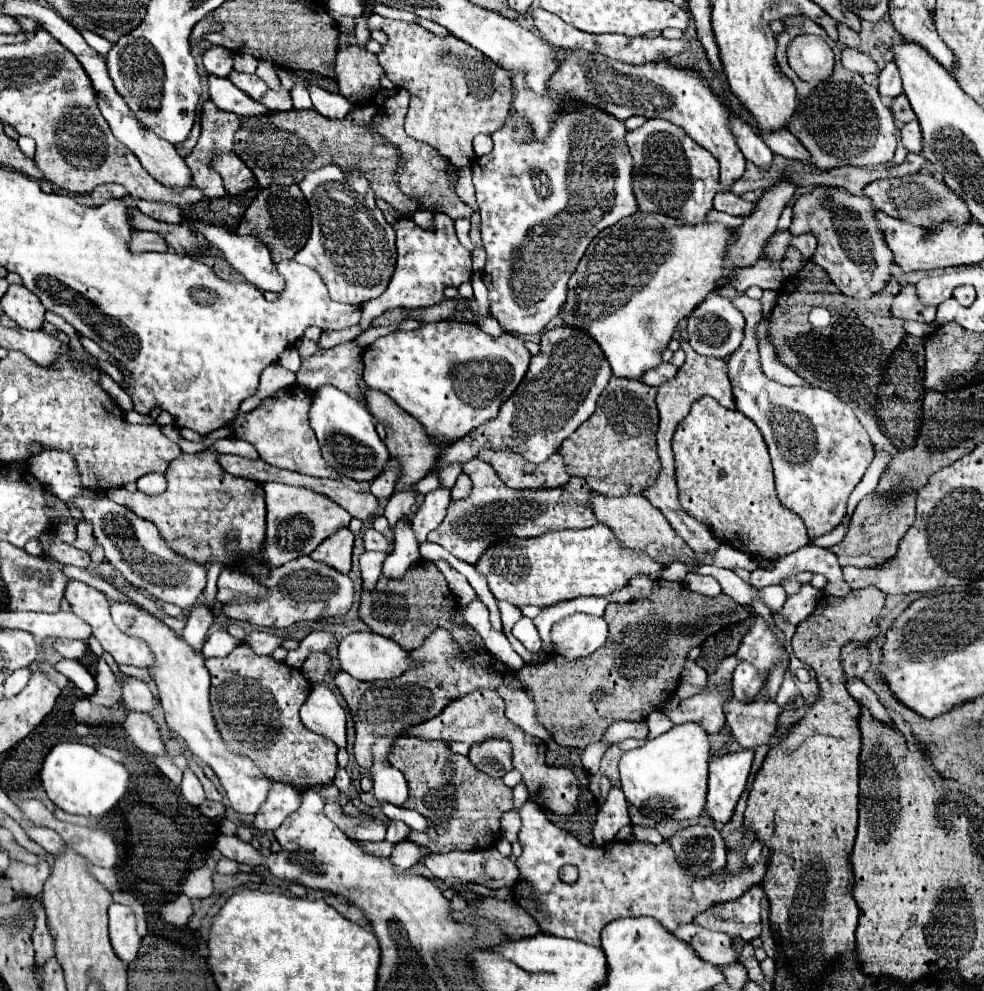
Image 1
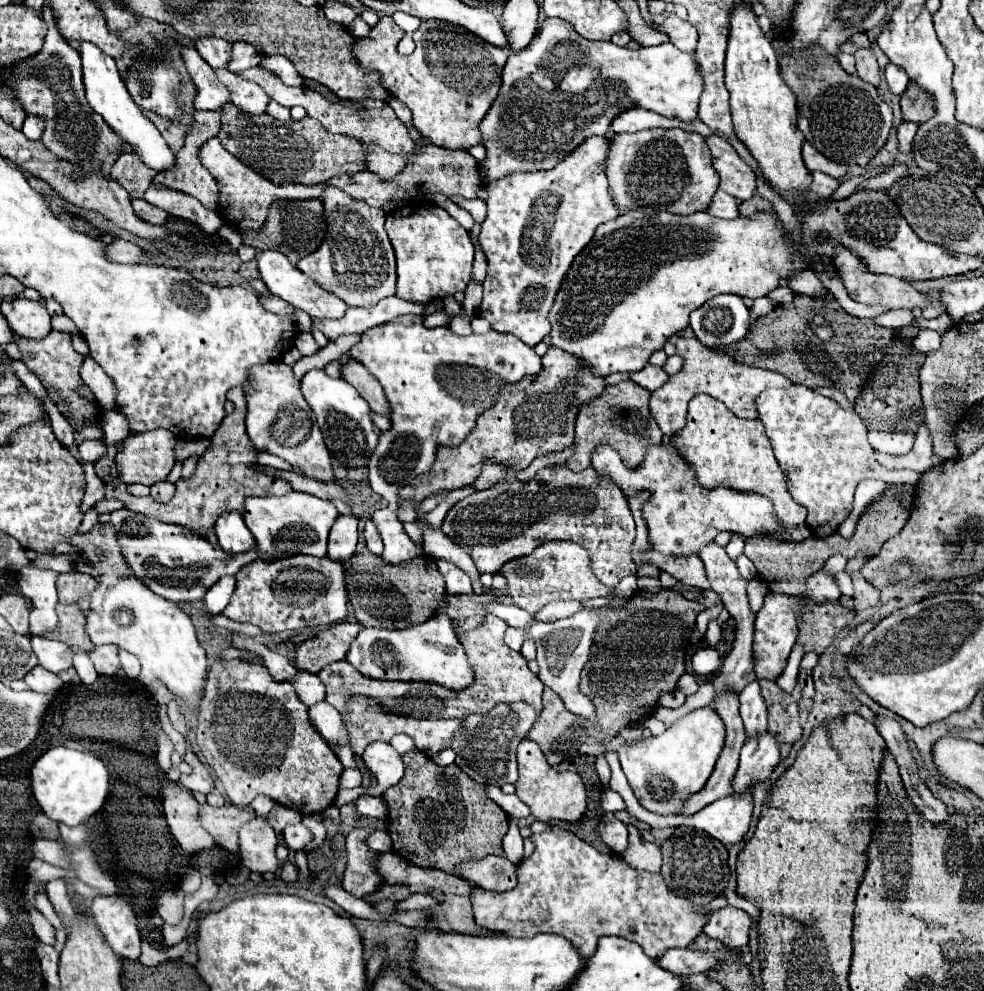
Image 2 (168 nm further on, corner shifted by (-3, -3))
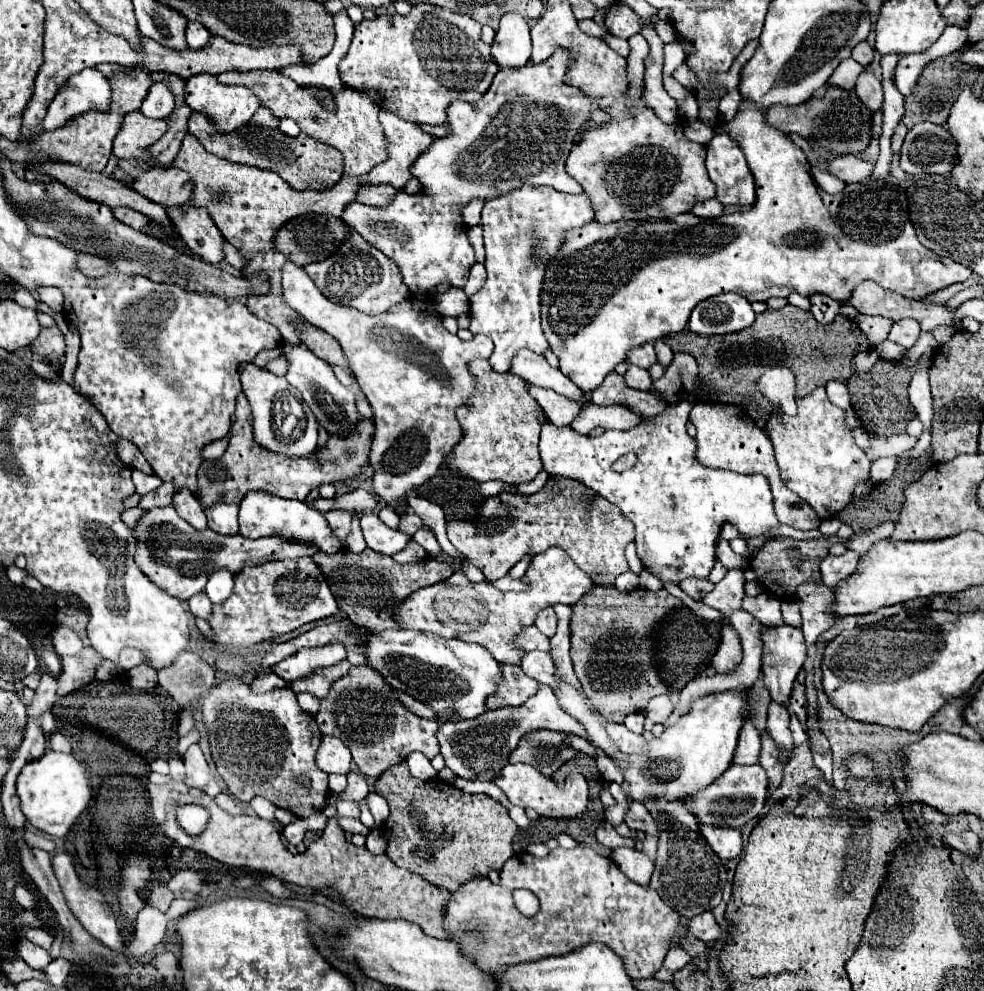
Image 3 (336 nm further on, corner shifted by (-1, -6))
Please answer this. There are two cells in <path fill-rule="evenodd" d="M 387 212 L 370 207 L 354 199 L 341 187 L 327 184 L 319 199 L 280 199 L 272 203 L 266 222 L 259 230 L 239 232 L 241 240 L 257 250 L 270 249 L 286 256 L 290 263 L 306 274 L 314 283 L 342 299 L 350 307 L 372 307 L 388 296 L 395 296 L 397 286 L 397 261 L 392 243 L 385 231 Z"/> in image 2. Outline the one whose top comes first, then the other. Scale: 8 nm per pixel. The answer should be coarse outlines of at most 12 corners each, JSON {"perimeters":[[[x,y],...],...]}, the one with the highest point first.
{"perimeters":[[[329,183],[298,270],[350,307],[395,296],[388,213]],[[319,199],[272,203],[259,230],[239,232],[257,250],[295,264],[322,244]]]}

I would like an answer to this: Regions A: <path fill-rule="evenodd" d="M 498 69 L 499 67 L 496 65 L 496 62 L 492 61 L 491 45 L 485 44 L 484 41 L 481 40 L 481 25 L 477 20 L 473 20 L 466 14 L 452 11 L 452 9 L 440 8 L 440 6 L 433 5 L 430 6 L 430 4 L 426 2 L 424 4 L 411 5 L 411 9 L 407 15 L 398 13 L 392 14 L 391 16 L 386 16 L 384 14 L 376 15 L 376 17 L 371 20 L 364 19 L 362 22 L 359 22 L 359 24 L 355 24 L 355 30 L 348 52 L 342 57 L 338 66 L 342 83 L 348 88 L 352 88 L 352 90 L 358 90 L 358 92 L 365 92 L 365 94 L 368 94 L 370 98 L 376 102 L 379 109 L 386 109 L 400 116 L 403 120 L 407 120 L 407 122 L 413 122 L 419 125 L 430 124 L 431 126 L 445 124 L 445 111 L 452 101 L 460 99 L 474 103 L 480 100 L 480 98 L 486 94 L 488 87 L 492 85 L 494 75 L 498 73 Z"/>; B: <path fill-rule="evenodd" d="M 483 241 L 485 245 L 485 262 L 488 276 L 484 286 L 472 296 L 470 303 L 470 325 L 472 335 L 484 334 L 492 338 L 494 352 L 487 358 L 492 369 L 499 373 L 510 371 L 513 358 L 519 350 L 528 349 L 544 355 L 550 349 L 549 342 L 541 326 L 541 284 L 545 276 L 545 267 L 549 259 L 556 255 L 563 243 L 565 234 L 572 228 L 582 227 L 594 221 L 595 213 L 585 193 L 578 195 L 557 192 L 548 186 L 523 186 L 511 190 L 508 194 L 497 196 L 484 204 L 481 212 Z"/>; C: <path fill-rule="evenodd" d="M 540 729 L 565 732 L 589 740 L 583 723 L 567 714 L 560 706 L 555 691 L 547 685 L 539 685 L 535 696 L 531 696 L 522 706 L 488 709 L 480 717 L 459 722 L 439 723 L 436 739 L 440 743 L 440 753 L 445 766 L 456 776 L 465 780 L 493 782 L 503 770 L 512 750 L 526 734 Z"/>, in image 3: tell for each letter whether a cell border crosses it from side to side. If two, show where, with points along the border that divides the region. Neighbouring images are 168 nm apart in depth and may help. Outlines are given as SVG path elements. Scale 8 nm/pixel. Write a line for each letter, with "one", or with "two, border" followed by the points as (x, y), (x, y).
A: one
B: one
C: one

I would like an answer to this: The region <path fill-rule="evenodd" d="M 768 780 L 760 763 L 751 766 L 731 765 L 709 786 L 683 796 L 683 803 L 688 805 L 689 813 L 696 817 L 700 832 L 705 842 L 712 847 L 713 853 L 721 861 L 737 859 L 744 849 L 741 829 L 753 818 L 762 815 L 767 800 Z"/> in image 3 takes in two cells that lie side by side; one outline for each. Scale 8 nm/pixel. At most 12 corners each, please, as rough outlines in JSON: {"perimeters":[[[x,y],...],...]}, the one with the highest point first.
{"perimeters":[[[760,763],[731,765],[683,796],[699,825],[742,829],[762,815]],[[699,825],[721,861],[742,855],[741,829]]]}

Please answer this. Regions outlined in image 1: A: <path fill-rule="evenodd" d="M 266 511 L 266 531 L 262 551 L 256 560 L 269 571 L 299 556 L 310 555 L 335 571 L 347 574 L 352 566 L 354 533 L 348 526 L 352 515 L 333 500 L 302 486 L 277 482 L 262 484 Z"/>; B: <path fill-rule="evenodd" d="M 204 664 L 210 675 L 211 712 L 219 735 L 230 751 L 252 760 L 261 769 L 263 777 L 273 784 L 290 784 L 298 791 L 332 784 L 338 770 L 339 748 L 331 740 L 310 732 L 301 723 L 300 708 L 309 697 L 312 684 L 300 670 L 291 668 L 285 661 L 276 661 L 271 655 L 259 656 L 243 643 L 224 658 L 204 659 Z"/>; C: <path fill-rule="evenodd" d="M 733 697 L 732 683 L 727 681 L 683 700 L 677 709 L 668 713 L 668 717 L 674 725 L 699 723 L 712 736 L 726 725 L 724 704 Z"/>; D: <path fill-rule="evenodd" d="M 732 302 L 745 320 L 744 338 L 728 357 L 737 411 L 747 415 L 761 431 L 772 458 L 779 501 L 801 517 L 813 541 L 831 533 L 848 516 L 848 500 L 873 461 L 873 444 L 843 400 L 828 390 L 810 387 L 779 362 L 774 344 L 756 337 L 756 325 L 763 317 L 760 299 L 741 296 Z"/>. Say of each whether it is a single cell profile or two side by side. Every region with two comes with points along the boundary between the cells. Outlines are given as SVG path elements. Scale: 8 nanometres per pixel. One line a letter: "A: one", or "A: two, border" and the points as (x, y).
A: two, border (347, 527), (340, 527), (329, 535), (310, 555)
B: one
C: one
D: two, border (761, 340), (757, 345), (759, 367), (768, 377), (784, 385), (809, 387)

